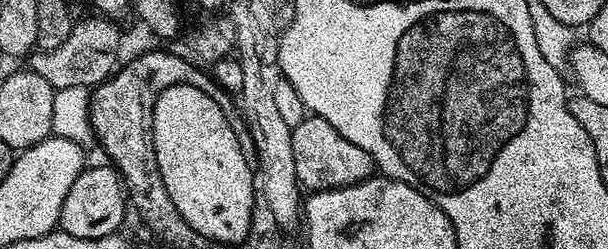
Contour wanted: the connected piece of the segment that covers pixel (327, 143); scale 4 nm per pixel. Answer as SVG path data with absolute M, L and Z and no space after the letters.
M309 116L302 124L291 127L294 161L297 179L305 191L338 190L342 186L353 186L373 177L374 163L370 152L350 144L342 132L338 132L326 120Z

